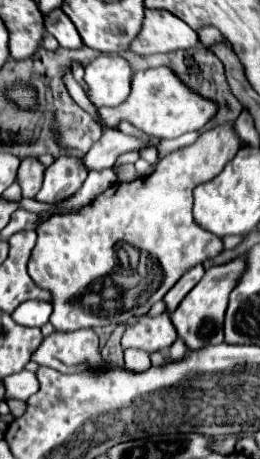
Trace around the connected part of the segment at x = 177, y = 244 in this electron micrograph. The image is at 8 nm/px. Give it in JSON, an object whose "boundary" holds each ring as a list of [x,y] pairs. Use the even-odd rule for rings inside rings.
{"boundary":[[[226,123],[202,133],[192,145],[164,157],[152,175],[132,183],[120,183],[118,187],[114,183],[80,211],[56,213],[44,221],[36,229],[38,241],[28,261],[28,273],[40,289],[52,293],[54,313],[50,315],[50,323],[58,331],[76,331],[84,327],[118,325],[132,317],[142,317],[188,269],[218,255],[222,241],[214,237],[214,233],[206,233],[192,217],[192,189],[216,177],[240,145],[232,123]],[[120,241],[150,253],[156,267],[156,279],[144,283],[132,281],[132,287],[136,285],[132,293],[124,287],[130,283],[110,279],[118,265],[114,247]]]}

